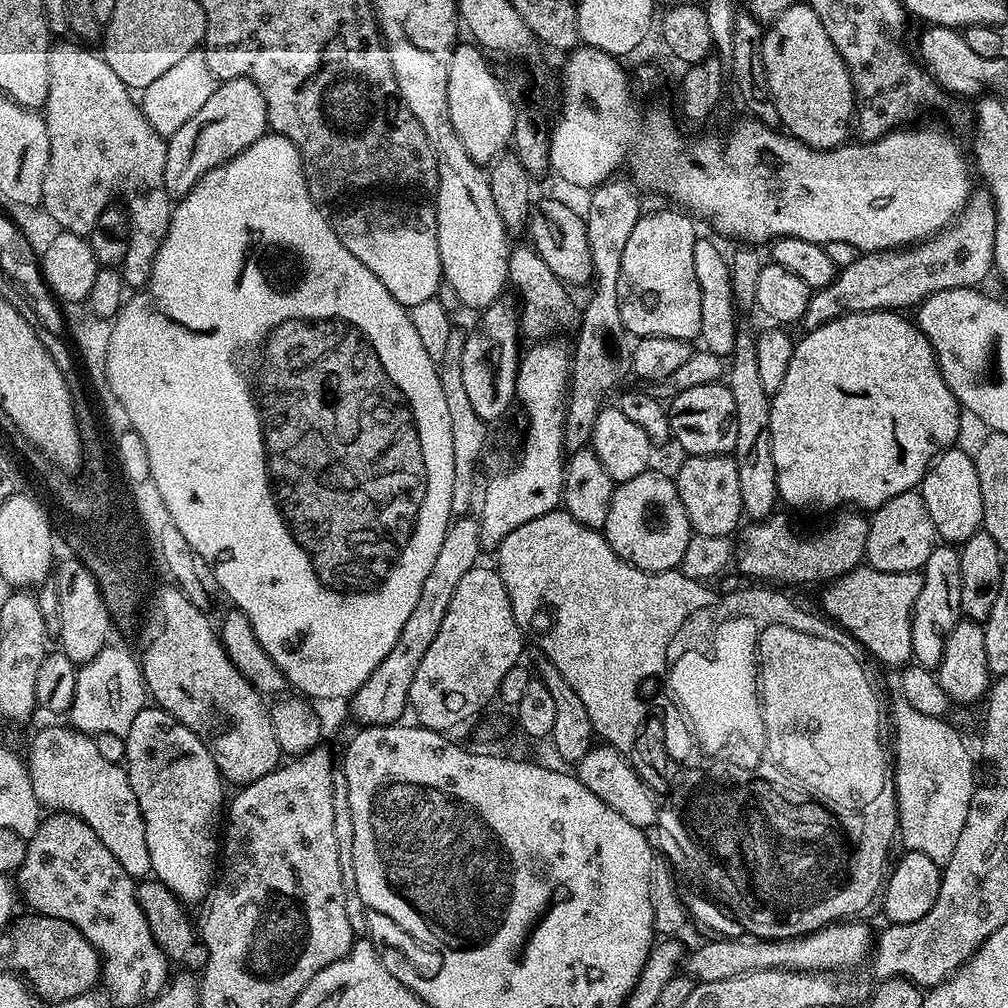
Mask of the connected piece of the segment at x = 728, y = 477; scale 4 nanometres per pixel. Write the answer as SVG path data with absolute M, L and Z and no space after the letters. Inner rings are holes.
M731 455L694 456L680 464L680 469L674 472L678 498L686 510L686 518L692 524L692 531L697 536L731 537L741 527L744 507L742 506L742 486L738 486L738 466Z

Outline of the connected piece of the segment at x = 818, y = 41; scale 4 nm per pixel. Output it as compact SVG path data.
M797 2L794 6L790 6L790 10L786 10L777 20L773 20L767 25L762 42L762 62L766 66L766 82L770 82L770 94L778 106L780 124L786 129L787 135L793 136L795 140L801 140L811 148L838 148L849 139L848 131L853 131L856 111L856 95L852 89L852 79L842 54L838 54L834 42L830 42L830 34L826 34L826 26L822 26L822 22L818 22L818 14L814 14L814 10L807 2Z

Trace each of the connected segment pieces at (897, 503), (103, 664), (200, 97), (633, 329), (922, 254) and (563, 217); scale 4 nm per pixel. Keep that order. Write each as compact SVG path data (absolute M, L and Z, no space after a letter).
M913 490L890 498L871 513L864 555L871 567L883 572L920 572L937 543L936 524L930 522L930 510L926 510L919 491Z
M106 646L93 660L79 665L74 686L74 702L66 714L66 720L77 732L95 734L109 732L125 737L130 730L134 716L146 704L146 689L144 687L144 675L140 672L140 661L135 655L131 656L124 648L112 648Z
M197 50L186 54L186 58L170 66L166 74L160 75L155 82L150 82L150 86L143 88L138 103L144 111L146 122L150 122L150 126L154 126L160 136L167 138L182 130L182 126L186 126L186 122L190 122L190 118L202 110L210 94L214 94L217 83L216 77L210 74L210 66L206 66L203 51Z
M672 210L676 212L648 212L645 211L639 222L634 226L634 230L630 233L630 238L626 241L626 251L622 253L622 266L618 270L618 314L622 314L622 326L628 331L629 337L639 338L642 336L665 336L666 338L678 338L679 340L687 340L689 342L695 341L699 337L700 331L702 330L702 302L700 301L700 291L698 290L698 282L694 278L694 246L698 239L698 233L692 223L694 223L691 215L685 214L680 210Z
M986 190L973 191L954 223L915 246L890 252L857 255L850 266L839 269L825 288L815 289L802 321L811 330L849 312L915 309L930 294L955 288L976 288L993 271L996 211Z
M537 199L528 214L526 236L529 236L527 239L536 253L544 257L546 266L550 266L553 274L563 280L565 285L587 285L593 279L588 226L585 217L581 213L579 216L570 205L560 200Z

